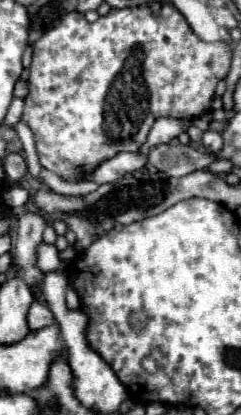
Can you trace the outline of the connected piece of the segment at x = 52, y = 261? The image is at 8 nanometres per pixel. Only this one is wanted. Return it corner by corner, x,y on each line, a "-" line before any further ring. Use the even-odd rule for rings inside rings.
46,243
38,247
38,267
44,273
50,273
50,269
62,269
62,273
66,275
70,273
70,263
64,263
60,259
60,251
56,249
56,245
46,245

